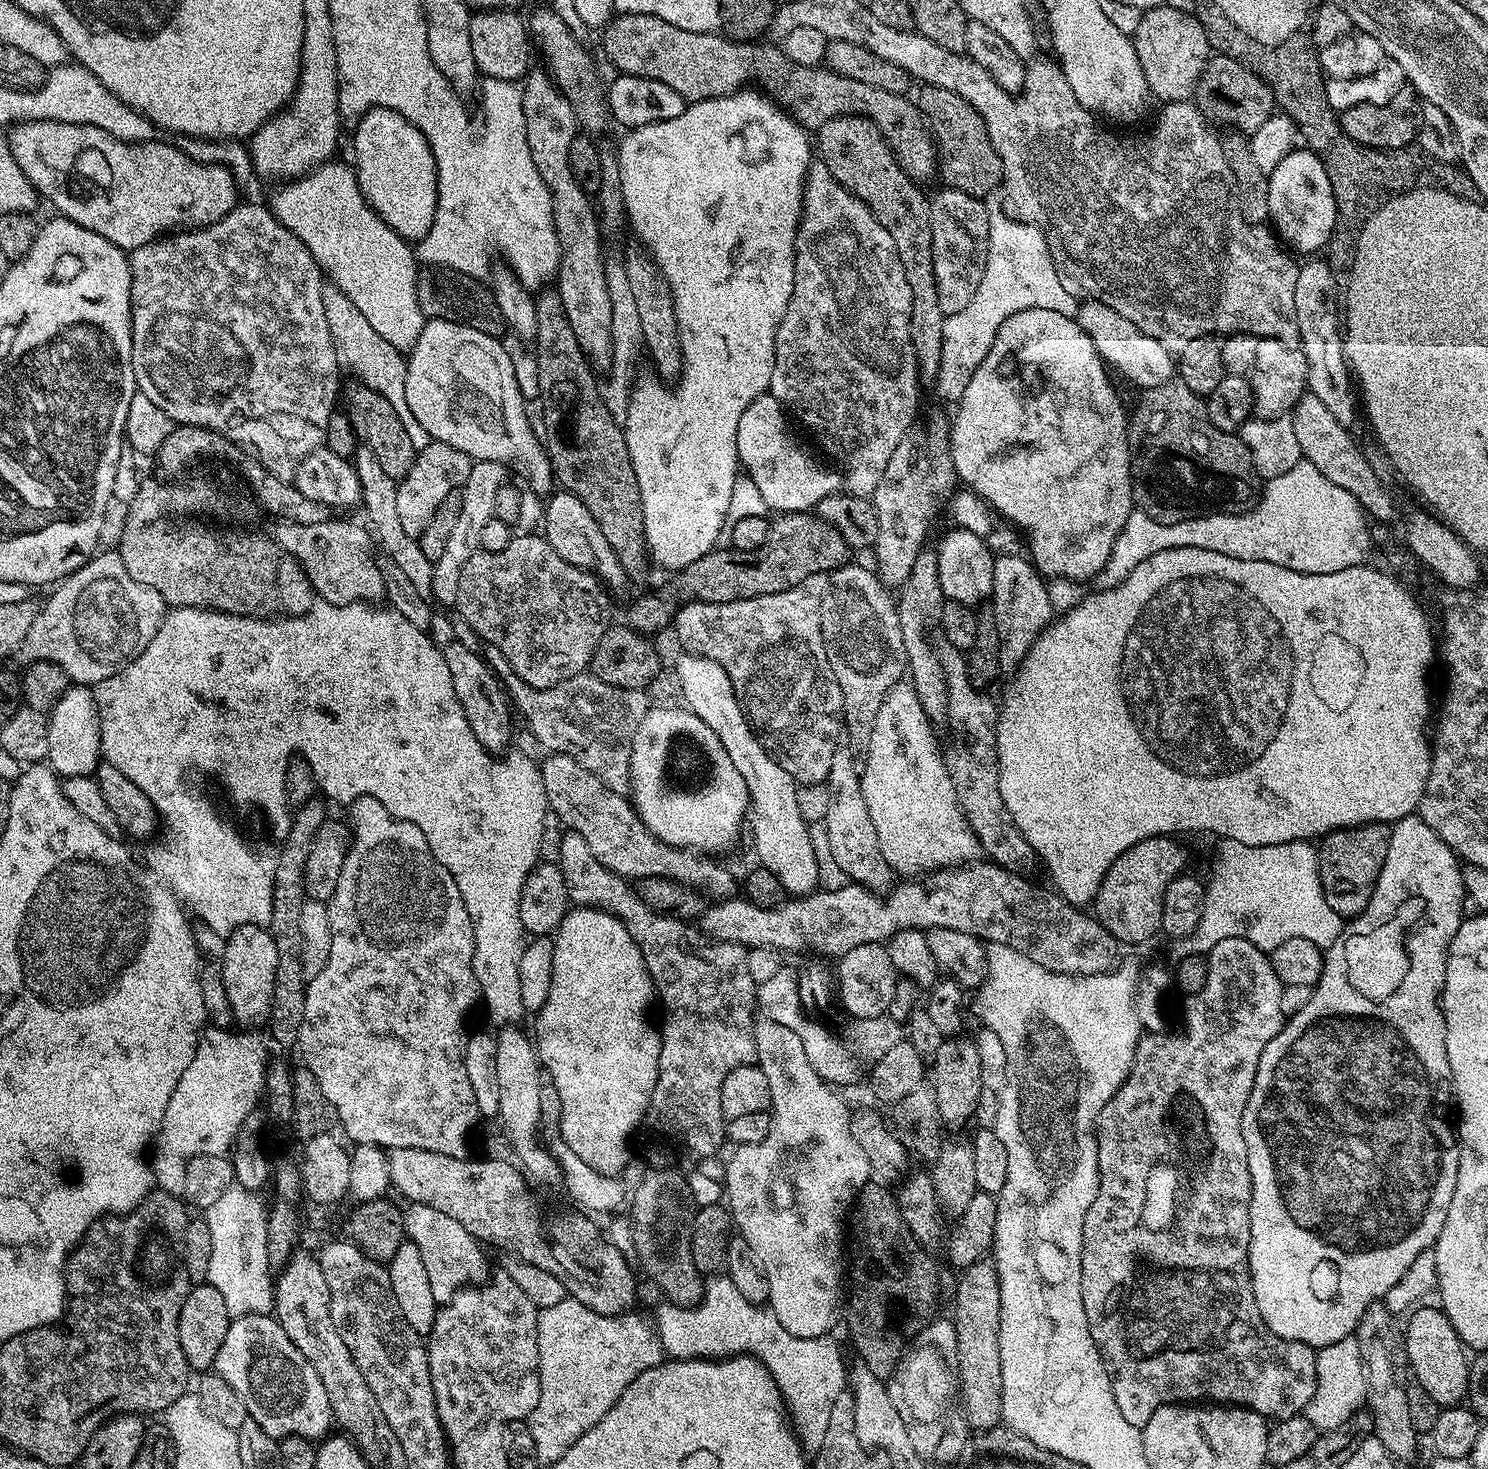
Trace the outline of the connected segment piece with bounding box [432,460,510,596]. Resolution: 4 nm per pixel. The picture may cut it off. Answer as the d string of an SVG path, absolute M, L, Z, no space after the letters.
M477 460L473 463L470 476L466 479L464 487L459 490L462 498L462 510L458 510L458 522L446 542L446 550L442 558L434 561L432 569L432 584L444 584L444 596L456 596L458 578L462 578L462 566L466 566L473 554L481 551L481 533L493 520L495 514L495 498L498 490L509 483L509 469L498 462Z

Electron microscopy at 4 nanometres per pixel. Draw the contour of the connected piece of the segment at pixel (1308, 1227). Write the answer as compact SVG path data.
M1419 815L1403 816L1391 825L1391 830L1390 850L1386 852L1386 862L1370 902L1357 916L1345 923L1344 931L1327 948L1324 969L1312 989L1309 1002L1302 1010L1287 1017L1279 1034L1266 1046L1266 1050L1262 1050L1252 1093L1244 1111L1244 1137L1252 1179L1252 1237L1248 1269L1252 1275L1254 1298L1266 1326L1270 1326L1274 1334L1308 1344L1317 1350L1353 1335L1365 1312L1381 1298L1387 1297L1394 1286L1398 1286L1406 1270L1414 1266L1418 1257L1435 1249L1450 1219L1460 1173L1462 1148L1453 1121L1452 1124L1448 1121L1448 1103L1453 1103L1454 1085L1451 1081L1452 1067L1448 1061L1446 1042L1448 1031L1440 1006L1440 994L1444 991L1444 980L1448 976L1452 940L1460 929L1460 921L1466 916L1466 893L1460 873L1462 864L1452 847Z

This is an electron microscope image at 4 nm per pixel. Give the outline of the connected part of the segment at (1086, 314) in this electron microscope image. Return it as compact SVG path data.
M1085 299L1078 308L1078 323L1080 329L1092 339L1103 360L1115 371L1117 368L1126 379L1133 380L1137 389L1162 386L1177 375L1178 360L1174 352L1164 345L1167 343L1161 337L1146 334L1138 326L1134 326L1134 322L1118 314L1118 310L1097 300Z

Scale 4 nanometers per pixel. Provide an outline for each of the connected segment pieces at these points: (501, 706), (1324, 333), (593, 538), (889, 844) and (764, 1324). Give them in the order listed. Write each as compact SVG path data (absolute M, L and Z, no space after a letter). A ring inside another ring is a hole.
M455 640L443 645L442 651L446 658L446 666L450 669L455 696L463 706L471 732L488 752L503 753L509 747L507 744L512 736L512 710L499 679L493 674L488 662L475 649L460 641Z
M1310 258L1310 266L1303 263L1299 265L1298 282L1294 288L1294 324L1298 332L1300 328L1299 343L1303 347L1304 357L1308 360L1308 392L1317 396L1326 405L1326 410L1330 410L1330 414L1334 414L1334 418L1342 422L1344 428L1351 429L1356 420L1356 408L1358 412L1358 400L1354 395L1353 381L1350 379L1350 365L1344 354L1342 326L1334 326L1332 316L1335 312L1330 312L1330 302L1324 300L1324 286L1330 284L1332 272L1333 270L1326 270L1326 266L1322 266L1322 258Z
M556 490L547 497L547 500L548 505L544 508L542 535L550 542L550 546L554 546L555 552L560 557L566 558L566 562L570 562L570 566L578 566L582 571L592 572L595 576L600 577L613 593L620 592L624 587L629 586L629 576L624 572L623 566L619 564L619 558L615 556L610 543L602 534L601 527L598 526L586 506L582 504L581 499L568 491Z
M911 683L895 684L878 710L874 734L870 734L865 772L860 777L862 794L878 834L878 846L882 846L882 855L886 862L890 862L893 873L904 878L919 878L942 868L963 866L975 861L981 851L968 819L957 805L956 793L952 791L952 782L948 779L948 769L944 767L942 748L936 745L932 728L933 721L922 710L922 702L918 702L918 694Z
M720 1274L704 1285L704 1296L696 1304L661 1303L654 1316L654 1327L665 1357L674 1360L723 1360L732 1356L752 1356L774 1378L784 1396L787 1415L800 1443L809 1453L820 1451L830 1426L834 1398L846 1390L850 1372L844 1369L844 1356L835 1335L798 1338L790 1334L771 1307L750 1302Z

